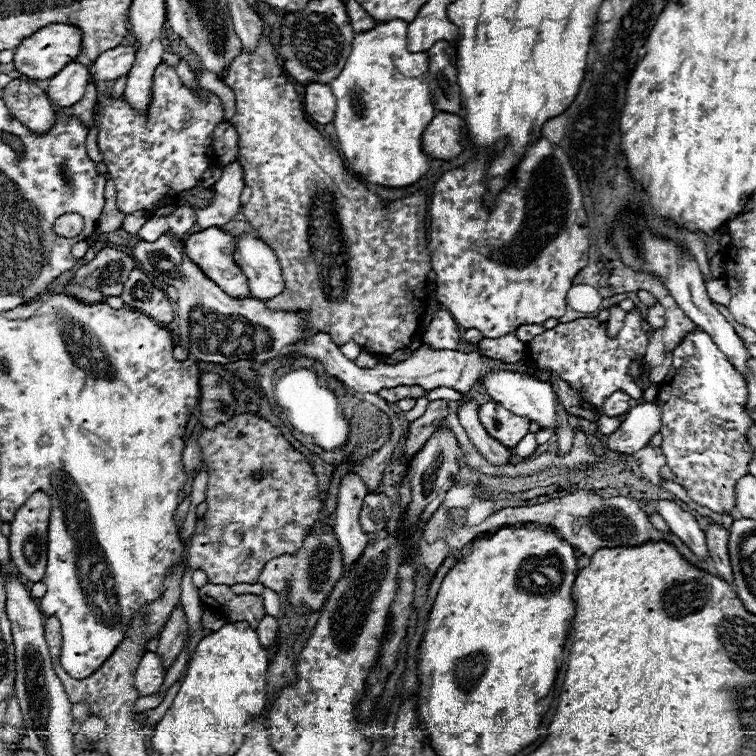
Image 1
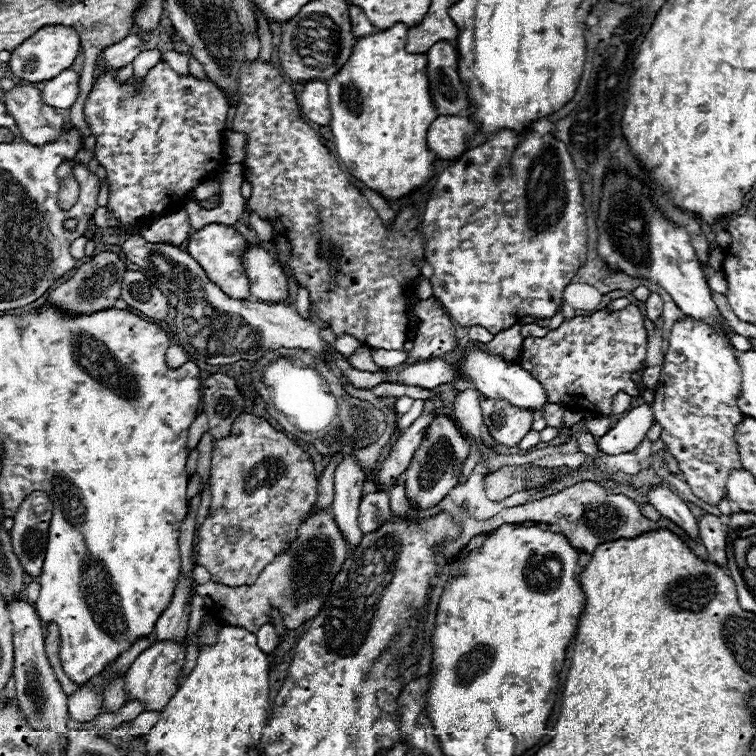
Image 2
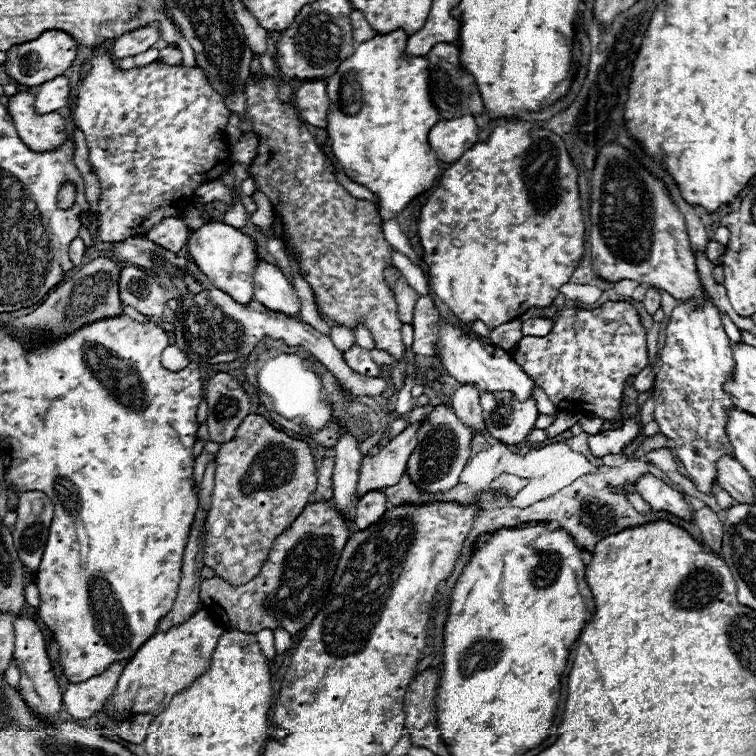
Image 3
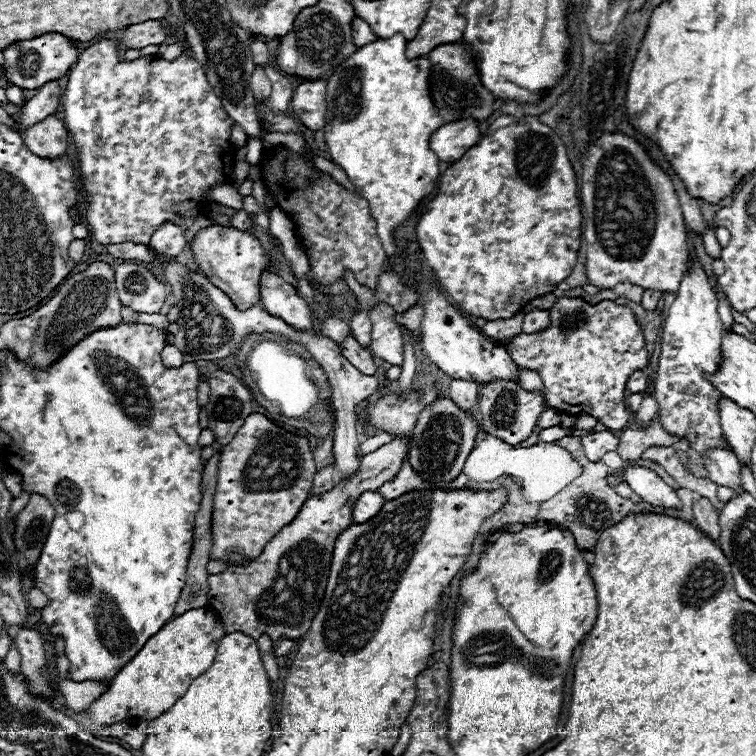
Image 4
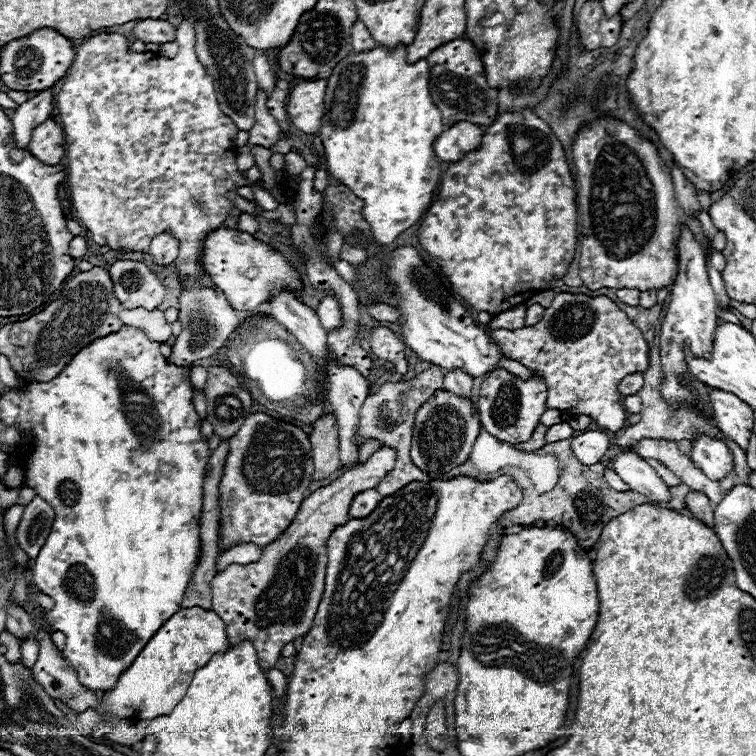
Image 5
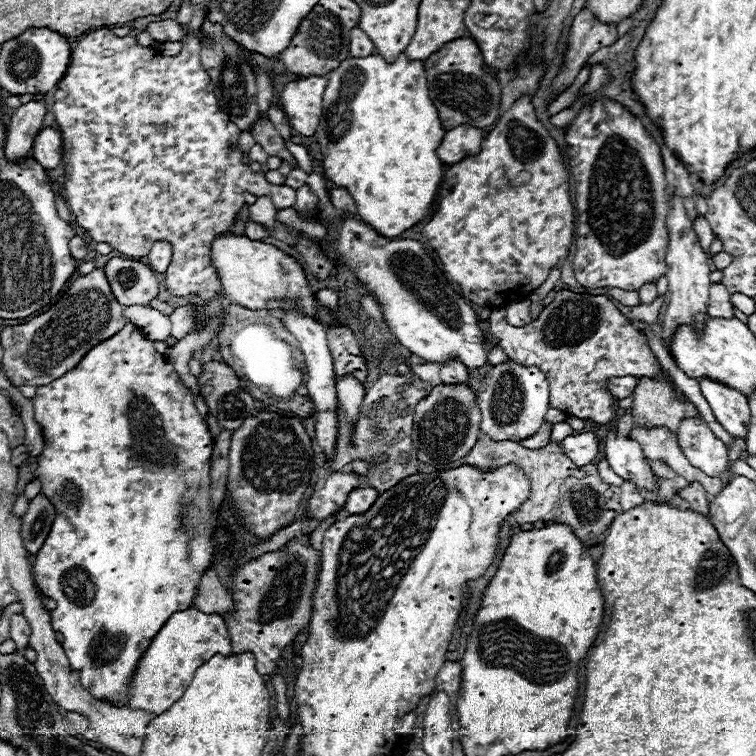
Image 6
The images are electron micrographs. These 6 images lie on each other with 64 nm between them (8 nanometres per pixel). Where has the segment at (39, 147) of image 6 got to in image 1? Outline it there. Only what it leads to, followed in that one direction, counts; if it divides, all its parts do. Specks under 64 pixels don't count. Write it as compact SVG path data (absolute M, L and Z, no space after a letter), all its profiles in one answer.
M14 78L2 90L2 100L10 114L36 134L44 134L54 124L54 106L46 92L32 82Z

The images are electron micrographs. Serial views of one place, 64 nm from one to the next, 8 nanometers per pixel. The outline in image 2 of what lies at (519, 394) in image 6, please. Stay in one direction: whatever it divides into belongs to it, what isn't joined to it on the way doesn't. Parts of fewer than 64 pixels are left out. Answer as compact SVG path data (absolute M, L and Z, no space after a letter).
M486 398L480 402L480 408L490 436L510 448L530 432L534 422L534 414L530 410L516 410L506 400Z

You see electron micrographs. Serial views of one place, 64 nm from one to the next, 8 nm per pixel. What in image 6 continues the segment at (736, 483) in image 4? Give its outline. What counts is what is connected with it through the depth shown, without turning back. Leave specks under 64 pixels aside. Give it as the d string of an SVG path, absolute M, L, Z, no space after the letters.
M684 420L676 438L686 458L708 476L718 476L728 468L728 448L702 420Z

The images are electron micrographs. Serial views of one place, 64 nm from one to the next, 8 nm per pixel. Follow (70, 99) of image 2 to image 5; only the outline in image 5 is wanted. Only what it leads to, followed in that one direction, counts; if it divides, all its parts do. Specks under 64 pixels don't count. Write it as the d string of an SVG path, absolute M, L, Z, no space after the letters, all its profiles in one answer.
M46 88L42 92L38 92L38 96L30 98L28 102L20 104L14 114L10 116L12 126L14 126L14 138L18 148L26 148L32 136L32 130L42 124L54 108L54 90Z

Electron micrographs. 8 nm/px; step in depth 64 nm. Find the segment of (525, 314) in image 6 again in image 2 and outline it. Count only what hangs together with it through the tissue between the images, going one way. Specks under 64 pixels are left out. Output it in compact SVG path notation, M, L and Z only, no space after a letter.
M514 324L512 328L496 334L490 342L482 344L482 348L490 354L500 354L506 360L518 360L520 352L522 352L522 336L520 336L520 324Z

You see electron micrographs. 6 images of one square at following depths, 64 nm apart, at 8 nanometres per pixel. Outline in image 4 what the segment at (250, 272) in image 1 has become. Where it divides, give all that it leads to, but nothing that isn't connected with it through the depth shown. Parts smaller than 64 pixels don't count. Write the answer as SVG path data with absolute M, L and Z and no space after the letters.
M264 270L260 274L260 304L268 314L282 318L290 326L298 330L312 330L304 298L274 272Z

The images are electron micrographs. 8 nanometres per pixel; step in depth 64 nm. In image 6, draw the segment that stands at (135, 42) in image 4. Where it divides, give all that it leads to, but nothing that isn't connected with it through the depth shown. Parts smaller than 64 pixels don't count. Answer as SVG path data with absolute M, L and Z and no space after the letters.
M160 20L160 22L150 22L146 26L146 32L158 40L158 42L180 42L186 32L178 26L176 20Z

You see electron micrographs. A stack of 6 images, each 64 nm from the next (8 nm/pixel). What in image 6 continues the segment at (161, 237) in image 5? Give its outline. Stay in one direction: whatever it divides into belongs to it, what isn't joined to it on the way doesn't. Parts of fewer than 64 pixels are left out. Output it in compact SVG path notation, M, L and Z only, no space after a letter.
M158 240L158 242L152 244L150 254L148 254L148 262L150 262L152 270L166 272L168 264L170 264L170 258L172 258L172 244L170 242Z

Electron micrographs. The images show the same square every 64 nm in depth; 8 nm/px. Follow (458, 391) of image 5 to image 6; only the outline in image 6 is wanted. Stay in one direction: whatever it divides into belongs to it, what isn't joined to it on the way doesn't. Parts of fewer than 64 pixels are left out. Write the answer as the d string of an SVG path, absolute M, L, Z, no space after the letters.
M450 360L448 364L442 364L440 378L442 378L442 384L468 384L468 380L470 380L468 370L456 360Z

